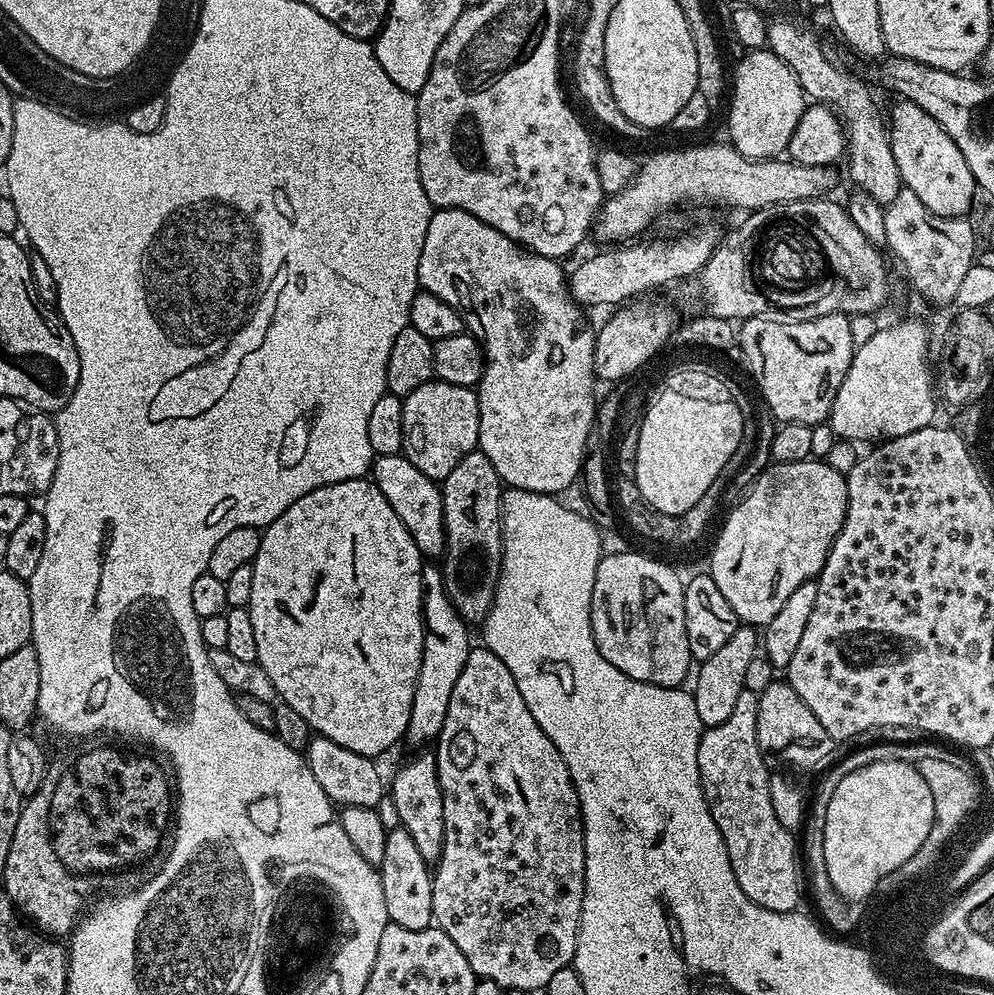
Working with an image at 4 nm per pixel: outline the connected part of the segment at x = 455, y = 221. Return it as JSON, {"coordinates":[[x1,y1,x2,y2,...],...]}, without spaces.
{"coordinates":[[438,208,435,209,430,218,430,226,426,230,426,242,422,242,422,258,418,262,418,278,420,279,420,288,423,291,434,294,442,302,446,302,450,307,456,309,464,318,465,329,469,333,476,334,482,337,482,347,484,349,484,373,480,379,479,385,476,388,476,397,478,398,478,414,480,415,480,443,478,445,479,451,486,454,486,458,490,458,490,462,494,466,494,470,498,475,500,475,501,481,508,488,520,488,524,492,543,492,545,494,561,494,572,483,577,483,578,477,581,475,582,469,584,467,584,462,586,459,586,453,589,451,588,448,588,435,592,436,594,432,594,425,596,423,597,407,598,407,598,395,592,387,598,384,598,377,596,374,596,367,594,366,594,350,596,349,596,332,593,329,588,329,588,324,584,321,585,309,581,305,577,304,572,298,572,293,570,291,569,281,566,279,566,272,560,269,561,261,559,259,553,258,551,256,540,256,536,252,529,252,526,248,521,248,520,245,516,244,510,238,506,238,506,234,502,234,498,230,494,230,494,226,486,226,486,222,482,222,478,218,474,218,474,214,466,214,466,210,458,210,457,208]]}

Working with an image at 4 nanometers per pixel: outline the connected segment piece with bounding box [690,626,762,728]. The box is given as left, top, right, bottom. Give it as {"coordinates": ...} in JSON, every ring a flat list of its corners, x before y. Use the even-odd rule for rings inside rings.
{"coordinates":[[738,626,716,653,699,661,694,672,696,685,691,685,690,691,694,698,694,706,698,706,698,718,704,728,713,728,718,726,718,722,726,722,726,718,730,718,734,705,738,703,738,694,746,691,746,670,750,667,750,662,754,662,761,644,761,637,755,627]]}

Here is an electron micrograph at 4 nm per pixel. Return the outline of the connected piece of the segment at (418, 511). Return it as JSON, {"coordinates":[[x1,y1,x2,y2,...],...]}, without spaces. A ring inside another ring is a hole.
{"coordinates":[[402,454,398,456,376,456,370,469,370,479,378,490,394,506,394,514,402,518,402,526,410,530,410,538,418,546,421,554,428,558,436,558,444,550,444,507,442,506,441,485,431,480,414,462,410,462]]}

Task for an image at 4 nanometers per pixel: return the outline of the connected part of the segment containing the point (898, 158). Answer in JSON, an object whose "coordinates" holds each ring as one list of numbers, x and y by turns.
{"coordinates":[[901,99,895,103,892,117,889,115,886,123,894,162,898,162,901,185,914,190,922,206,934,214,967,217,978,197,978,185,974,174,970,174,970,166,966,166,966,158,962,158,962,150,954,146,954,138,950,138,944,127,934,122,934,118,930,118,922,106]]}

